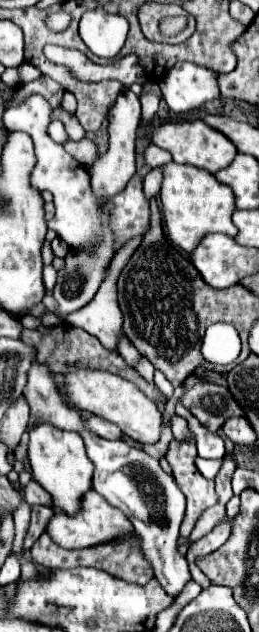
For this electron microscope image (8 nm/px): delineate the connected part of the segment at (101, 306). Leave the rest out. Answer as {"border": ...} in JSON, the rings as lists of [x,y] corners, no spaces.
{"border":[[[134,238],[132,242],[124,244],[124,246],[116,252],[116,256],[114,256],[114,260],[112,260],[112,264],[110,264],[108,276],[106,276],[106,280],[102,282],[98,294],[92,298],[92,302],[90,302],[88,306],[84,306],[82,310],[78,310],[78,312],[74,312],[74,314],[70,314],[70,316],[66,318],[66,322],[68,322],[70,326],[82,328],[82,330],[86,330],[88,334],[96,336],[108,350],[118,350],[118,342],[120,342],[120,338],[124,336],[124,332],[122,332],[122,312],[120,312],[118,300],[116,300],[116,280],[118,280],[122,268],[126,266],[130,254],[132,254],[138,246],[140,246],[140,238]]]}

